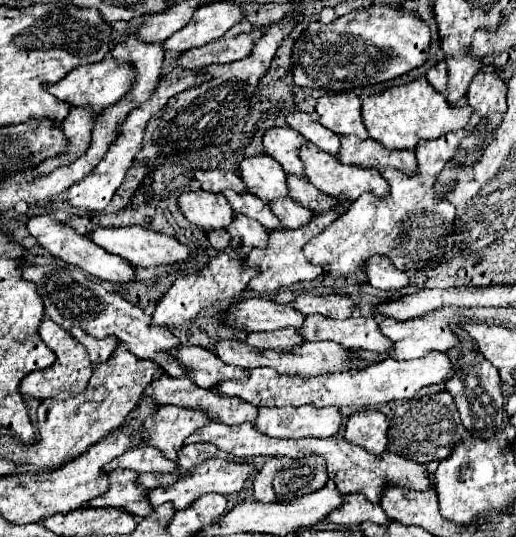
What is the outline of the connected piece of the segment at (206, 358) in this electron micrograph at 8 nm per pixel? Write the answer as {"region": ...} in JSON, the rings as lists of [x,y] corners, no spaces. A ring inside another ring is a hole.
{"region":[[[180,347],[178,351],[174,351],[174,357],[178,359],[178,363],[184,363],[182,367],[192,369],[190,373],[192,383],[204,389],[210,389],[220,381],[240,379],[248,373],[246,369],[222,363],[214,353],[202,347]]]}

